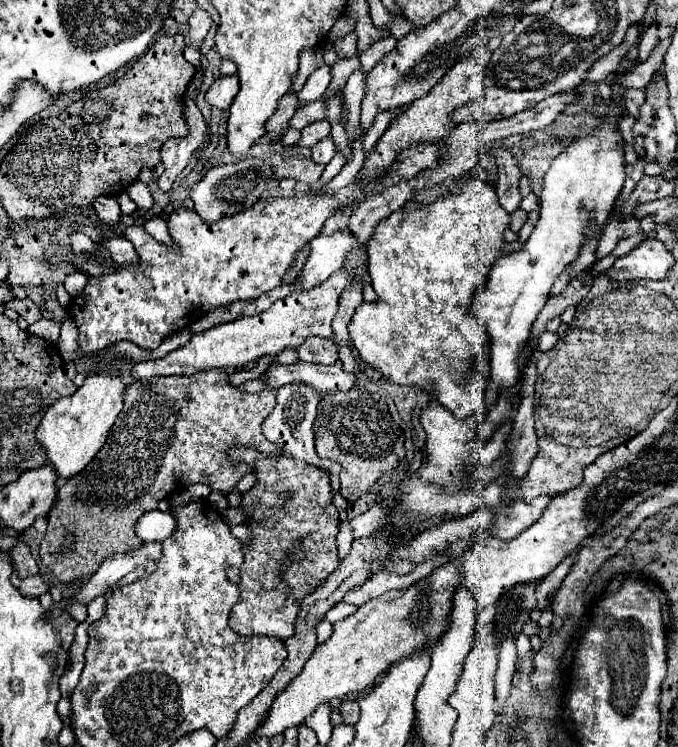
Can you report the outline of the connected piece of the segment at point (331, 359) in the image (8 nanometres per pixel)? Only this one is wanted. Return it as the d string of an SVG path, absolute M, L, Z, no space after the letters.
M308 337L298 349L298 359L320 365L334 365L338 361L338 347L334 341L322 337Z

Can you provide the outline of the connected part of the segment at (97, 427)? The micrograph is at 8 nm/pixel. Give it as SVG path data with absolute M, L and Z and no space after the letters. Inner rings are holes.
M98 371L88 375L84 385L78 387L74 395L56 401L48 409L40 427L36 429L36 437L44 445L48 461L58 471L58 477L70 479L72 475L80 473L102 449L114 419L122 411L126 389L128 385L124 383L124 375L120 371Z

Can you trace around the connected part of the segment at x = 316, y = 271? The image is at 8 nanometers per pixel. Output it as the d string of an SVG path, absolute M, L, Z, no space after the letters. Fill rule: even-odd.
M336 231L332 235L318 235L314 237L310 255L298 275L298 283L294 291L306 291L322 281L326 281L334 271L344 267L348 249L354 245L354 237L348 231Z

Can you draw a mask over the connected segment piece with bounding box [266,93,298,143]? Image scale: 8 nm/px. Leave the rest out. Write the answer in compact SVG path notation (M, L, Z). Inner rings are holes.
M288 93L284 99L280 99L280 105L278 105L276 113L266 123L266 137L272 143L278 143L280 137L286 133L286 129L290 129L290 119L292 119L296 109L298 109L296 95Z

